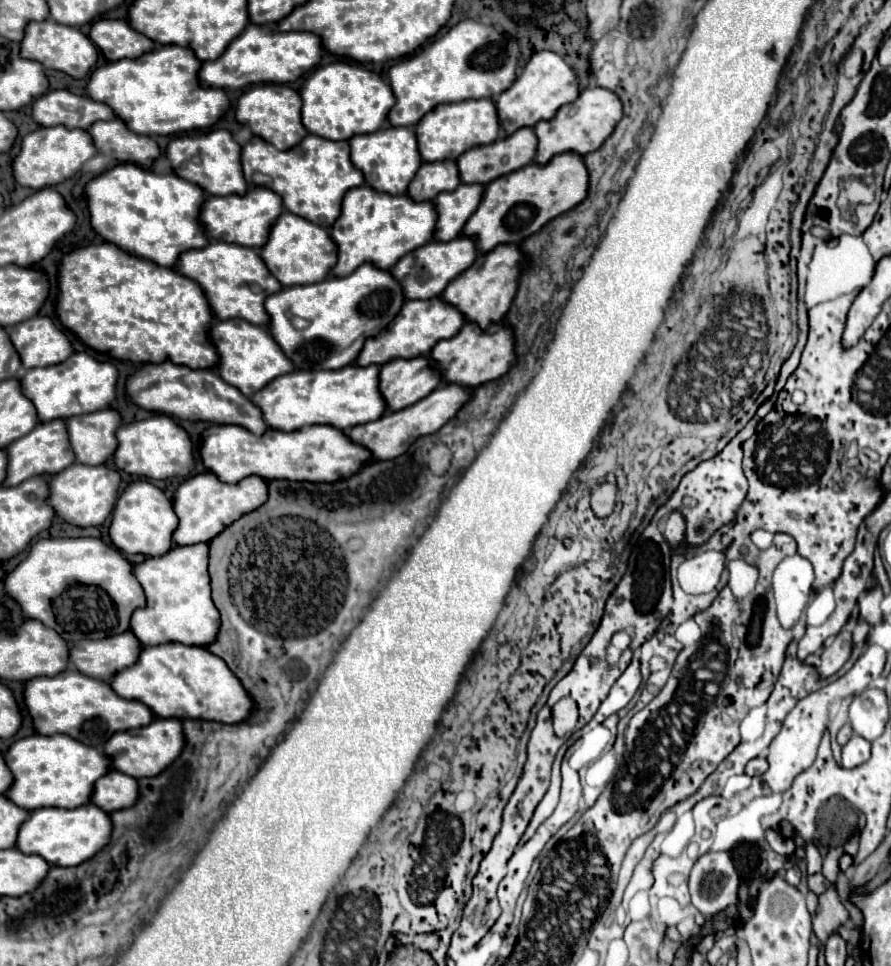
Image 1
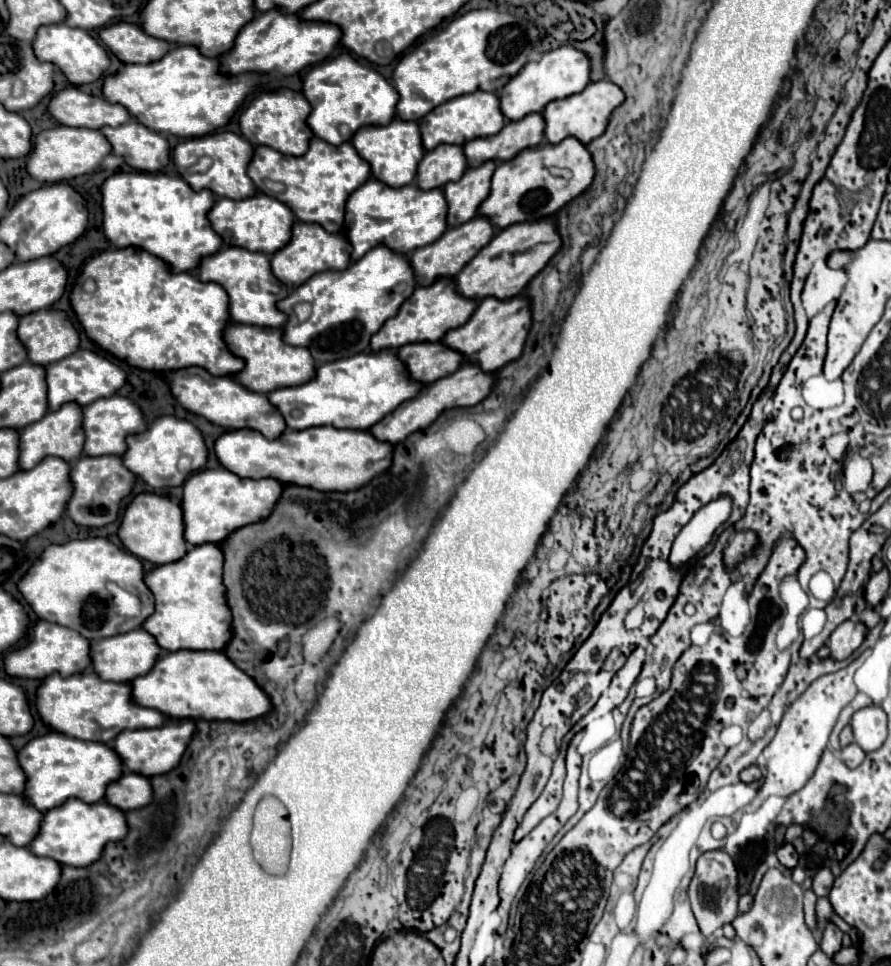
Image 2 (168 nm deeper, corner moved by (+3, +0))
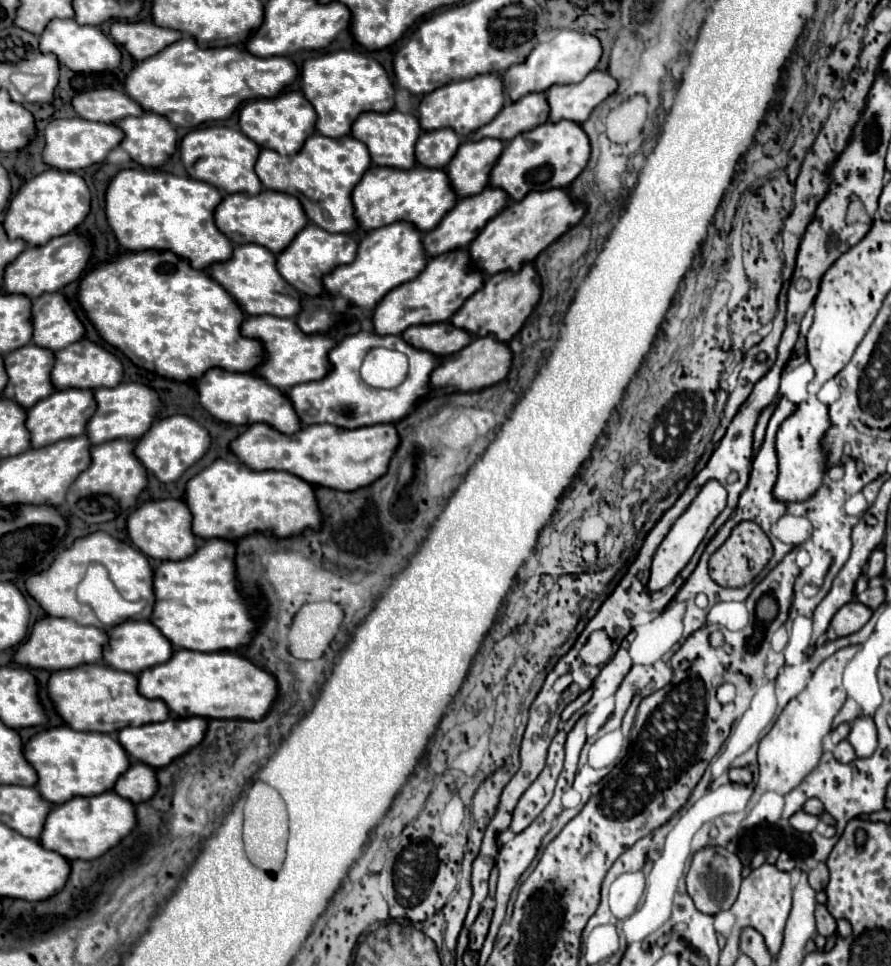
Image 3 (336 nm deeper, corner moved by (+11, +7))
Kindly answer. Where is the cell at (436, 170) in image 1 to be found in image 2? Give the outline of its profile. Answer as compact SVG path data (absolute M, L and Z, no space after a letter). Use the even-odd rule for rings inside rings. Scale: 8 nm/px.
M440 144L434 150L426 152L420 166L416 184L422 190L442 188L448 182L456 182L466 172L468 162L460 146L454 144Z

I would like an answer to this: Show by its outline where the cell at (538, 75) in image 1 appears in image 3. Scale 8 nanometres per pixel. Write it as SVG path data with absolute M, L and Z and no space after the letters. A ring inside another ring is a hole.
M562 29L548 43L536 45L524 63L512 65L502 75L504 93L510 97L510 101L518 101L528 93L544 93L552 85L578 83L596 67L600 55L602 55L602 47L596 37L572 29Z

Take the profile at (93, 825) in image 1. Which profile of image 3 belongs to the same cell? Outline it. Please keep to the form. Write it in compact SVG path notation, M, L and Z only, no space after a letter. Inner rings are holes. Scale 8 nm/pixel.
M106 791L92 797L72 797L66 803L54 805L46 817L40 845L44 849L56 851L68 861L72 859L96 859L114 847L122 837L126 837L136 825L134 805L114 791Z

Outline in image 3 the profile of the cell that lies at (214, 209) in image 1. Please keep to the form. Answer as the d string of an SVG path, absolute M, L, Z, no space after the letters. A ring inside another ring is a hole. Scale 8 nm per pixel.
M260 191L258 195L226 195L220 205L214 209L214 221L216 227L234 243L256 243L272 253L280 253L290 245L294 235L306 227L308 219L306 213L296 197L290 197L288 193L278 193L278 191Z

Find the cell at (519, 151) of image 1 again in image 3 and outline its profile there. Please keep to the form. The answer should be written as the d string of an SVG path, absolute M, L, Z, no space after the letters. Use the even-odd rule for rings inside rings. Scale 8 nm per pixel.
M530 93L516 103L506 103L504 109L484 127L470 135L470 141L480 141L486 137L510 141L518 133L532 131L548 121L548 103L544 93Z

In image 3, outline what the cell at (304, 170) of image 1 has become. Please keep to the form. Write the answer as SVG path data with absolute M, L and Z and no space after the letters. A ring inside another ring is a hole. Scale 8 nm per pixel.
M314 133L306 139L304 147L296 155L280 155L272 149L262 149L256 161L256 175L266 189L294 195L302 203L306 217L318 227L330 233L350 233L358 227L352 211L350 193L368 167L370 155L362 141L350 135L330 139Z

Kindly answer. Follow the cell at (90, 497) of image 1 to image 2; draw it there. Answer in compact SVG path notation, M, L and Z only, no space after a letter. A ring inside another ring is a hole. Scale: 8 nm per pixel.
M84 456L72 464L70 478L74 482L74 494L66 512L78 526L88 528L102 528L112 524L120 514L122 500L132 492L136 482L136 476L122 464L122 456Z

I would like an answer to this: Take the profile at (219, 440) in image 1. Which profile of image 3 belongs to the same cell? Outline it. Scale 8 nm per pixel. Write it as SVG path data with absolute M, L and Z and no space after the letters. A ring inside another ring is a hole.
M254 423L230 443L230 451L254 471L278 469L292 473L314 487L354 491L374 483L386 473L396 445L398 433L392 423L360 427L354 431L322 423L306 425L294 435L284 435L264 423Z

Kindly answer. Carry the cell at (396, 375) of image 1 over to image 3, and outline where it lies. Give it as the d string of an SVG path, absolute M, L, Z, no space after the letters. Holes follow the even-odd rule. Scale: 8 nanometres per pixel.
M446 321L446 323L408 327L402 333L402 339L412 347L416 347L418 351L428 351L436 357L448 357L466 347L472 335L462 329L456 329L452 323Z

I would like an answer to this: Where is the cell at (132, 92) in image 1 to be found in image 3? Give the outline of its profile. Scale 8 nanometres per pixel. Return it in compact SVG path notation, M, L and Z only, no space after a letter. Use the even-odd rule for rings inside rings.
M182 37L180 41L160 51L158 55L136 63L136 67L126 75L124 89L126 95L130 95L144 111L158 113L178 127L192 129L208 121L228 119L240 107L242 101L256 97L276 97L288 83L294 81L294 77L296 77L296 65L288 57L262 59L250 55L246 49L240 49L236 45L218 47L218 49L200 49L192 37Z

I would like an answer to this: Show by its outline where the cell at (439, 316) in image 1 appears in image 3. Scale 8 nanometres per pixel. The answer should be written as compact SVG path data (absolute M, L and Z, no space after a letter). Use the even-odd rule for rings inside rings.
M458 249L458 251L432 257L416 279L392 289L378 303L378 307L374 309L374 317L372 317L374 333L376 335L400 335L412 325L444 323L482 285L484 285L484 275L480 271L470 271L470 255L466 249Z

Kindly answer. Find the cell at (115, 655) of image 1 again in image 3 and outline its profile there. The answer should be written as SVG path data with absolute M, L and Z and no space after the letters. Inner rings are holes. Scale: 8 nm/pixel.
M124 621L108 631L108 643L102 649L102 659L106 665L118 671L138 675L142 669L148 669L150 665L166 663L172 651L172 643L150 621Z

